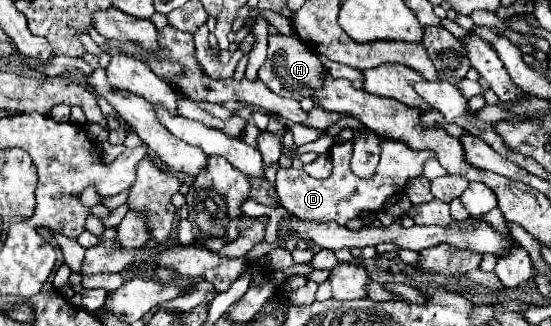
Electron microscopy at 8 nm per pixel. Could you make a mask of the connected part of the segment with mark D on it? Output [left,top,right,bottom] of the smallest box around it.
[276,141,434,225]

